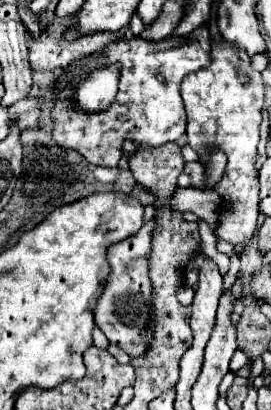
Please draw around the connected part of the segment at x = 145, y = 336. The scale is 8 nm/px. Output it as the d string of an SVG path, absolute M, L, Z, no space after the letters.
M156 217L152 221L146 221L134 237L128 237L110 247L108 263L112 267L112 273L98 299L98 305L94 307L96 325L112 345L118 345L130 357L140 357L148 351L148 345L152 343L152 329L156 325L156 319L152 317L152 281L148 277L148 253L152 247L154 229Z

